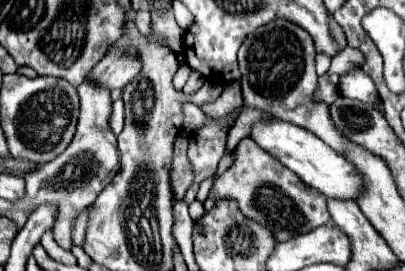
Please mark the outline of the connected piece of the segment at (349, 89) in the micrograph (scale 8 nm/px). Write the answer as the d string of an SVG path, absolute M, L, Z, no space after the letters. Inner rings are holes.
M353 70L353 72L347 72L345 76L341 76L339 92L345 98L355 98L355 100L361 100L371 106L375 106L379 100L379 94L375 90L373 80L369 80L369 76L363 70ZM349 74L355 78L349 78Z

